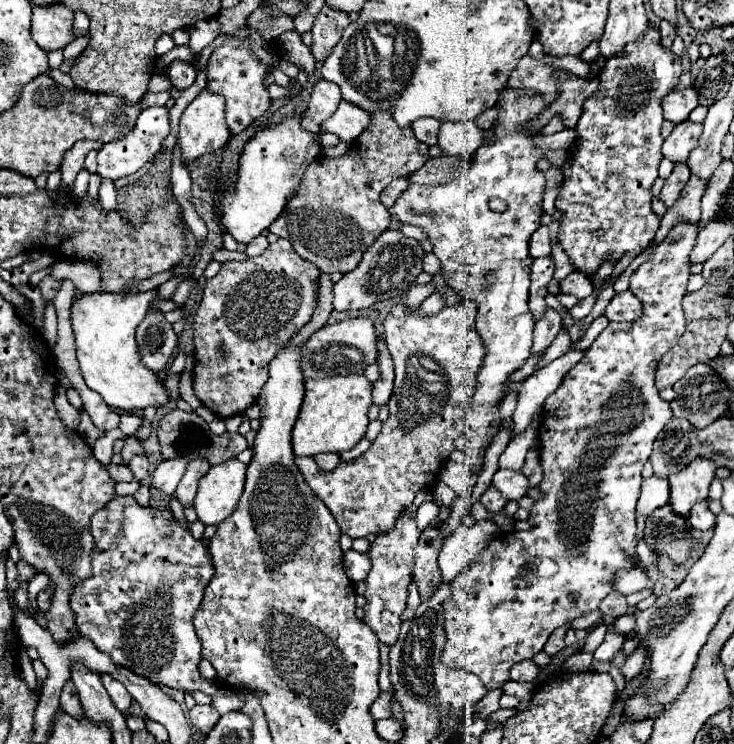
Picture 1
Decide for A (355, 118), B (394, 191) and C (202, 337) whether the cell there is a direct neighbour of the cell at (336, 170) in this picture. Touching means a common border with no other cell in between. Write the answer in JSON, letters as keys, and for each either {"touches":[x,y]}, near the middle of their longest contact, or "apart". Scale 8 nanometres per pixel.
{"A":{"touches":[363,130]},"B":{"touches":[384,188]},"C":{"touches":[301,256]}}

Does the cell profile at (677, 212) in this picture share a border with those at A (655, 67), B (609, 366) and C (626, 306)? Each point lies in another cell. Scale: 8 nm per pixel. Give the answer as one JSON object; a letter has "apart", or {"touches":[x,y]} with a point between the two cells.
{"A":{"touches":[656,230]},"B":{"touches":[672,229]},"C":"apart"}

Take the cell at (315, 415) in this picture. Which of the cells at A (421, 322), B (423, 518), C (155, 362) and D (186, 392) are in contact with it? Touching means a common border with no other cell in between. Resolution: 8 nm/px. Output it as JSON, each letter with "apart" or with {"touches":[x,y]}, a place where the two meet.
{"A":{"touches":[304,455]},"B":"apart","C":"apart","D":"apart"}

